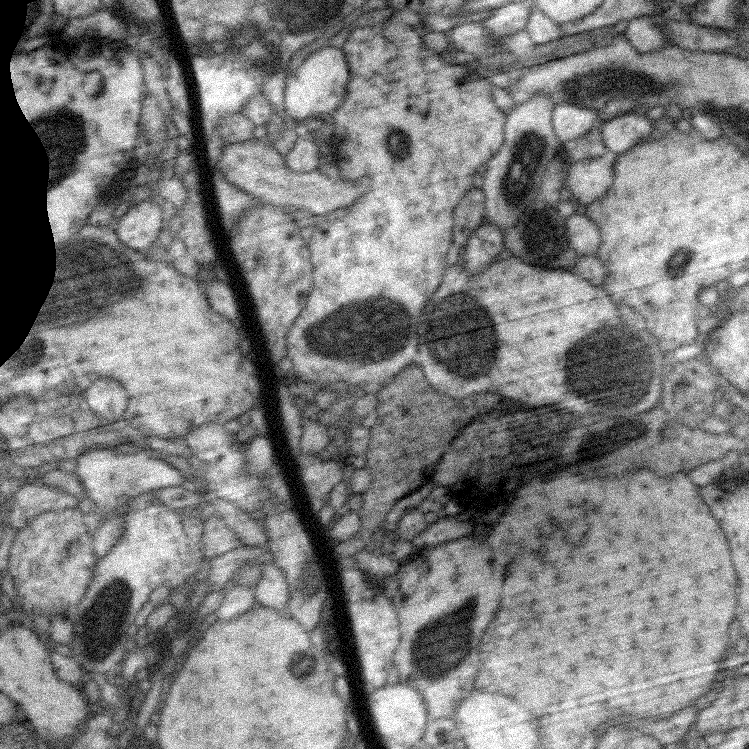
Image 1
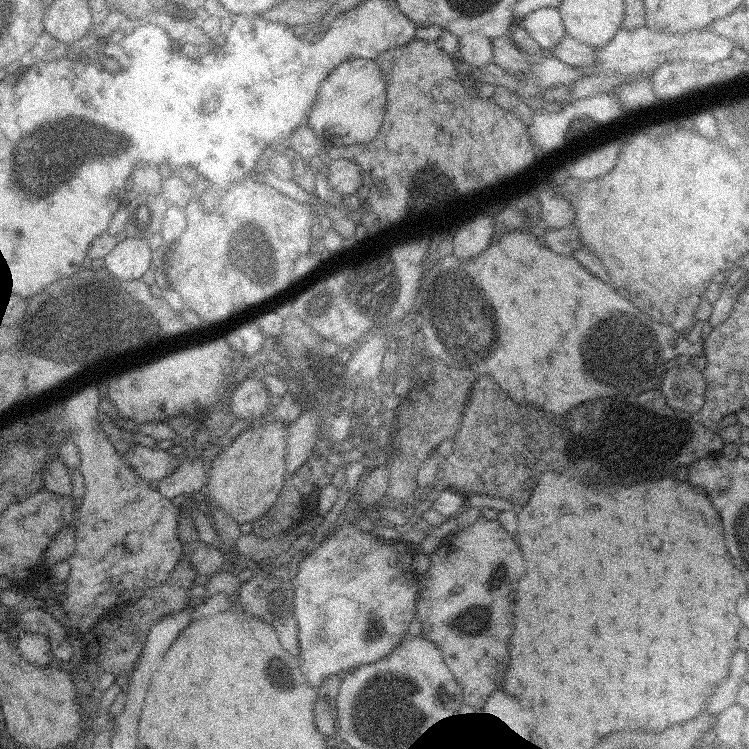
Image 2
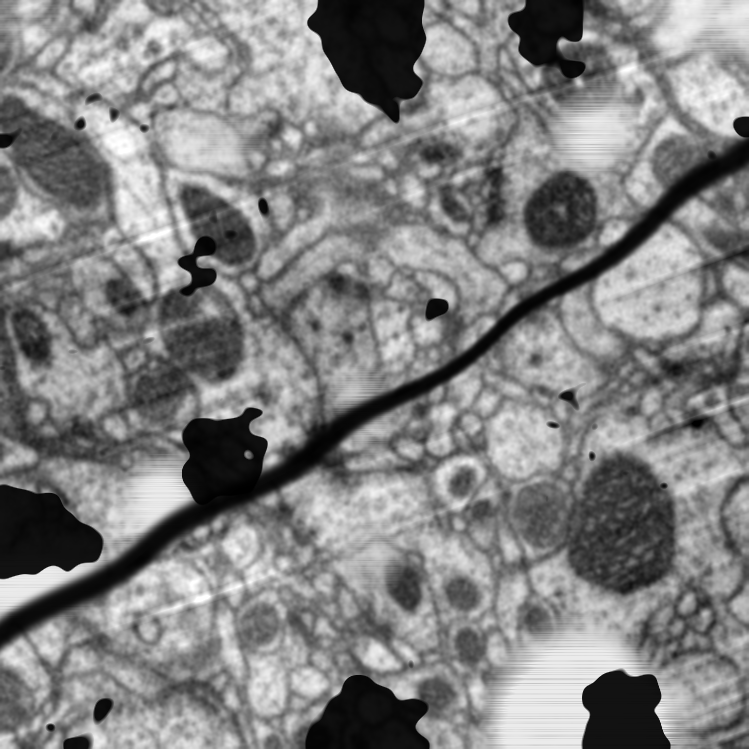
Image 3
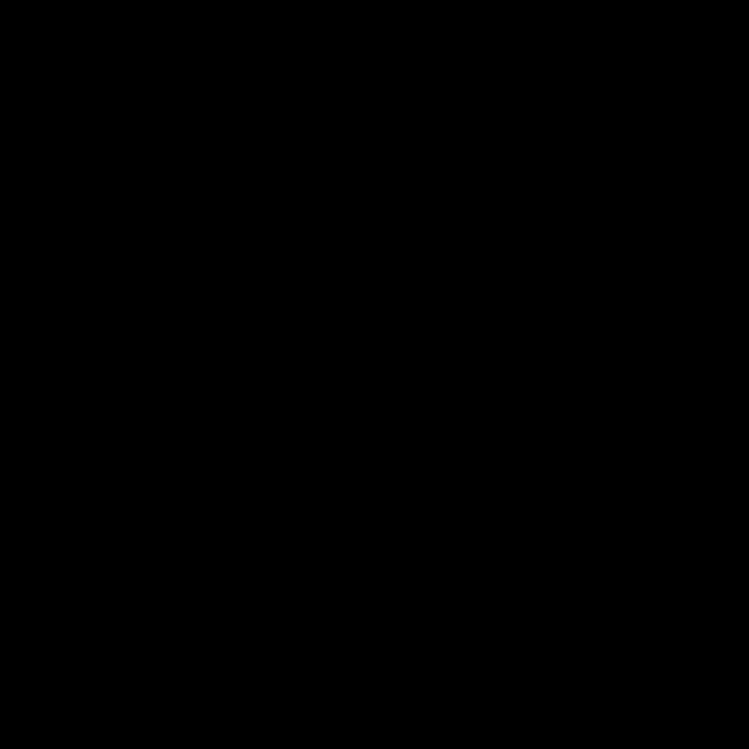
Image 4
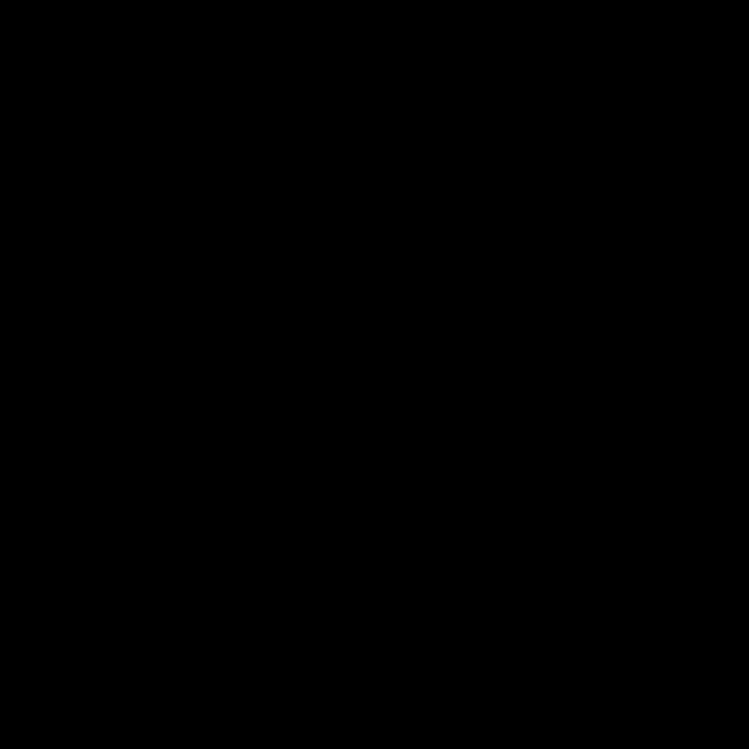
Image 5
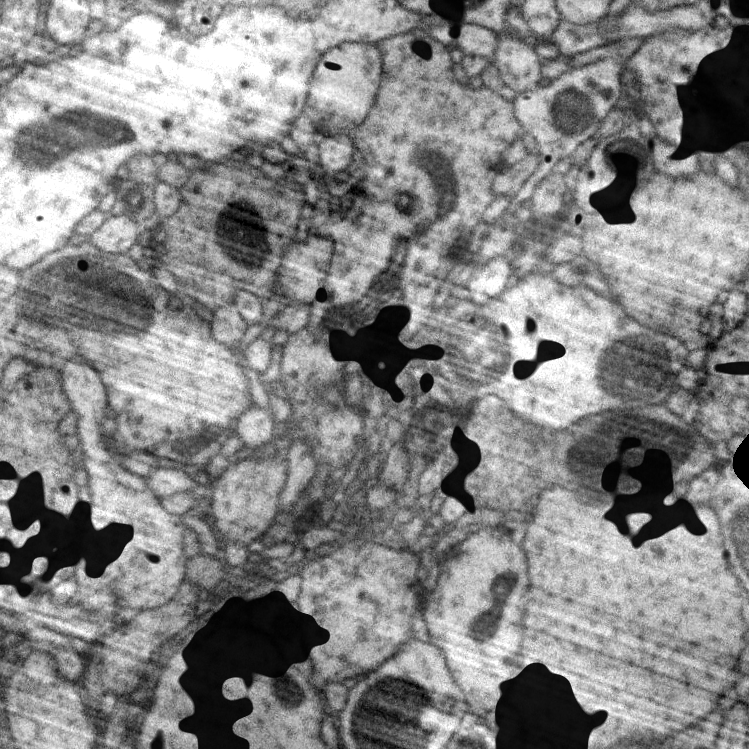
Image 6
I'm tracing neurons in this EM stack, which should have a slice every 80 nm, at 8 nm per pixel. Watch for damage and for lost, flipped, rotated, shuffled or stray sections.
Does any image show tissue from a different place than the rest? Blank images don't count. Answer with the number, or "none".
3

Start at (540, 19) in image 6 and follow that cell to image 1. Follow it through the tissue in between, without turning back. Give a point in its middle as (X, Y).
(511, 18)

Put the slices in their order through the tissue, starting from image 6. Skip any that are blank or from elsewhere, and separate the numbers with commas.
6, 2, 1

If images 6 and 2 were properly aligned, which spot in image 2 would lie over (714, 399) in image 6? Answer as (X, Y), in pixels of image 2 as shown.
(709, 387)

